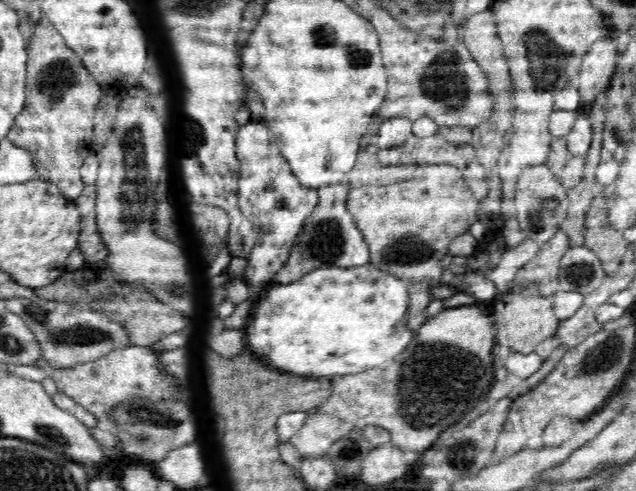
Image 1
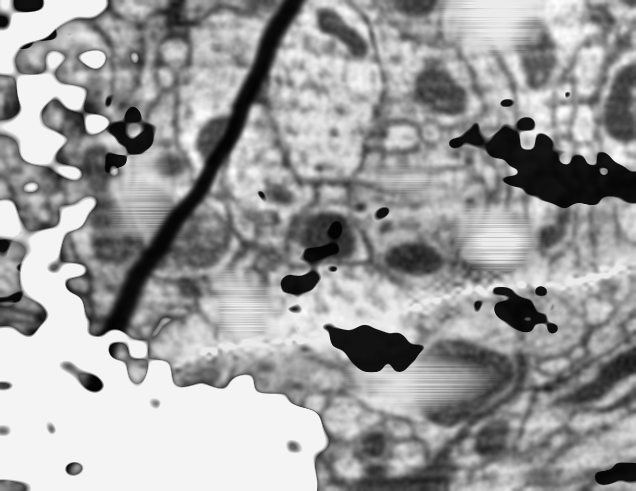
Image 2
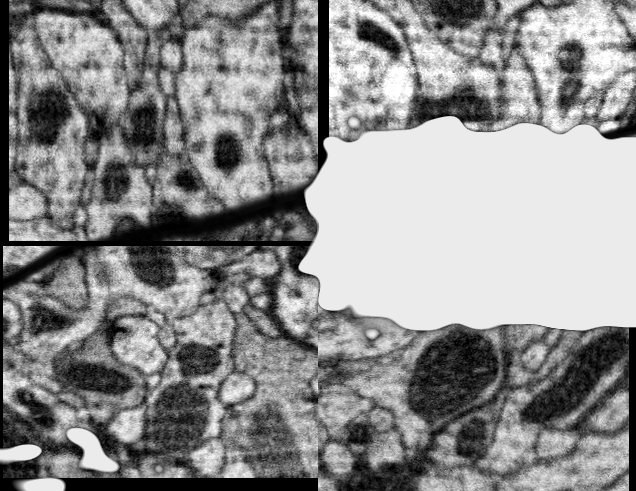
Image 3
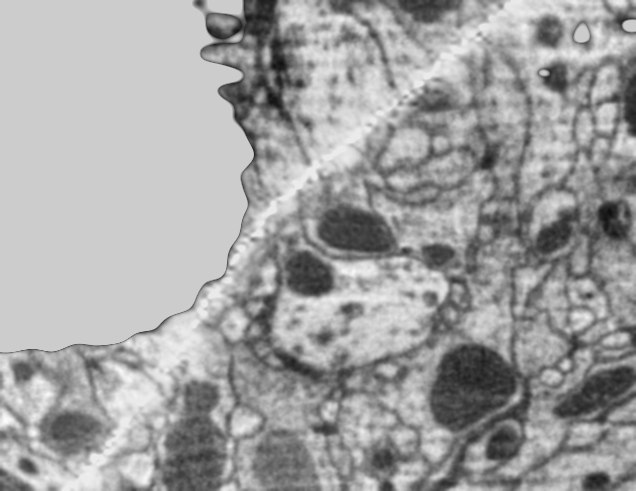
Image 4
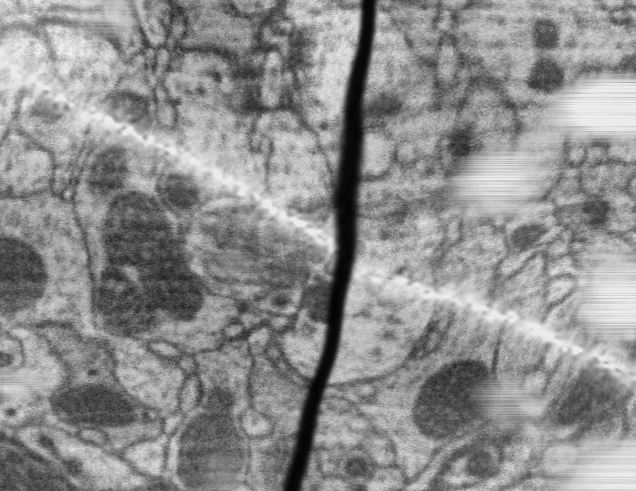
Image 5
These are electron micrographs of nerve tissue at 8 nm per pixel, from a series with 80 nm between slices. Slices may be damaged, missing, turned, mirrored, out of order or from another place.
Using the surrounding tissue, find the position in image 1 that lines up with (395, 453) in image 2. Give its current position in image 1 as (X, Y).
(368, 466)

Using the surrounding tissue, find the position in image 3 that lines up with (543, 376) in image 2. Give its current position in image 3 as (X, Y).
(522, 366)

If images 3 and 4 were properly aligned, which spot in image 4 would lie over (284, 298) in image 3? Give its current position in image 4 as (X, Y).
(287, 313)

